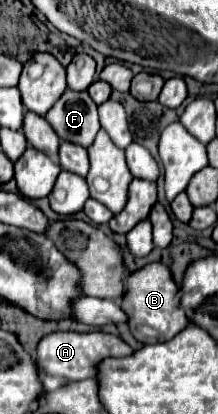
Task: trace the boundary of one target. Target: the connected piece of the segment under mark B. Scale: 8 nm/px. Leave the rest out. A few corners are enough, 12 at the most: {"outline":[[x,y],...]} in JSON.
{"outline":[[165,264],[127,276],[121,310],[143,342],[187,326]]}

